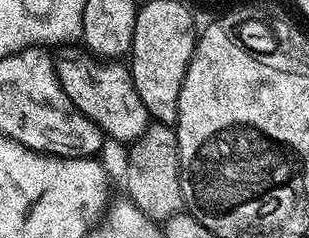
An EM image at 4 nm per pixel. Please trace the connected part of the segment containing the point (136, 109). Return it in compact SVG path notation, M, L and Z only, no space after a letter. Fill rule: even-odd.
M81 52L78 58L60 58L55 62L57 79L63 92L91 120L106 139L114 138L117 142L132 144L141 138L145 129L151 125L151 119L143 100L139 100L139 92L135 92L133 76L128 65L120 61L96 60L88 53Z

